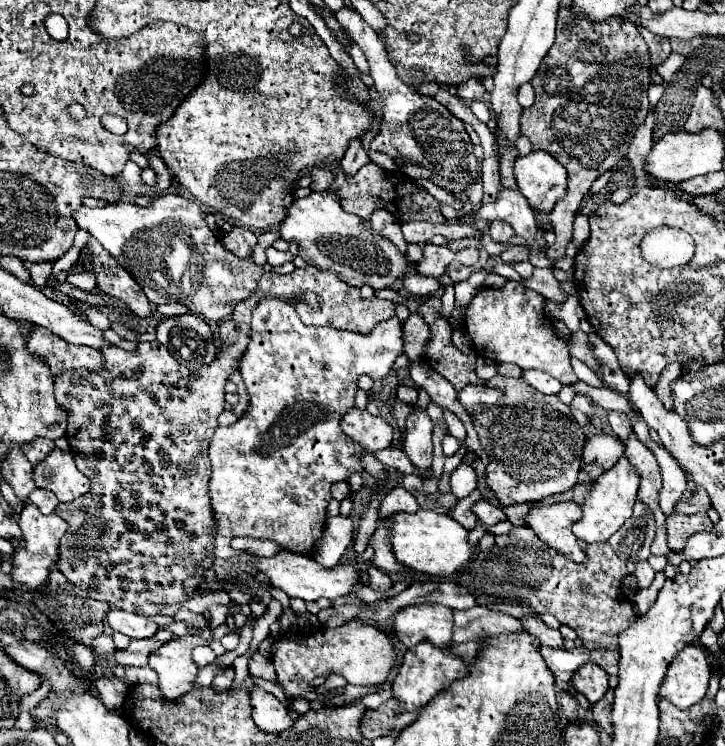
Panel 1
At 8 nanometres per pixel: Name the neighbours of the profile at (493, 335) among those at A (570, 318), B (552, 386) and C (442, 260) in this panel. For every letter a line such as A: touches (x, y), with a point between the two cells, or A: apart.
A: touches (546, 313)
B: touches (546, 372)
C: apart

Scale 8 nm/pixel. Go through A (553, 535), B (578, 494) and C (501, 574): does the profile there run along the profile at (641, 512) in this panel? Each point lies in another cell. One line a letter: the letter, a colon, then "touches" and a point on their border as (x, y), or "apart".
A: apart
B: apart
C: touches (615, 552)

